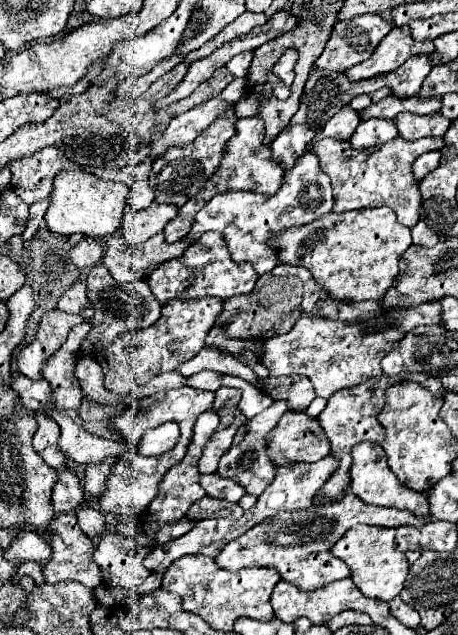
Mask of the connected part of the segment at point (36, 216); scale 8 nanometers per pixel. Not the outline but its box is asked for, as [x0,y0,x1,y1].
[22,199,50,239]

